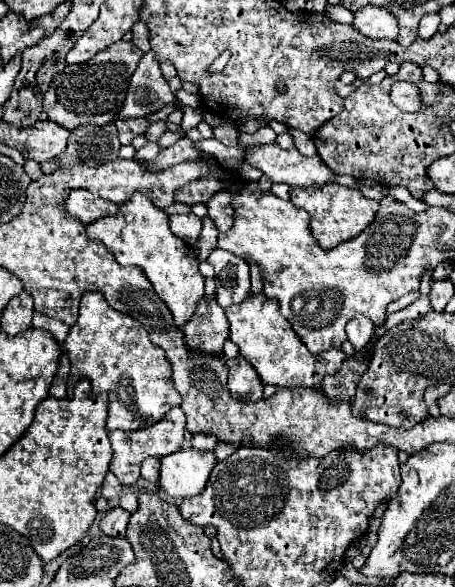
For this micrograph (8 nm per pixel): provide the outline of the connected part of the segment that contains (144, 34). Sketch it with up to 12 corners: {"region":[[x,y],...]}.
{"region":[[144,22],[132,26],[132,44],[142,52],[150,50]]}

